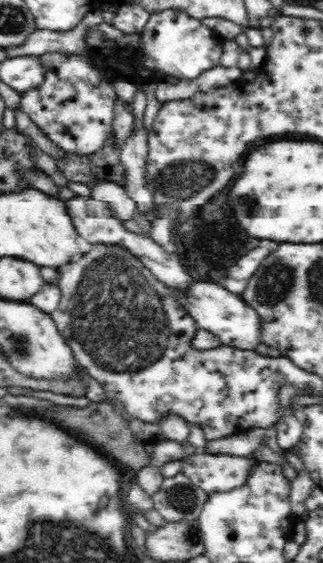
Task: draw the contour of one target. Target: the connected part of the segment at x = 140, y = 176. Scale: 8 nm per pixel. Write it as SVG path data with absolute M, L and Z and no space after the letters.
M143 123L120 143L120 160L128 172L128 185L125 191L137 204L137 210L150 210L152 197L145 184L145 164L148 156L149 131Z

